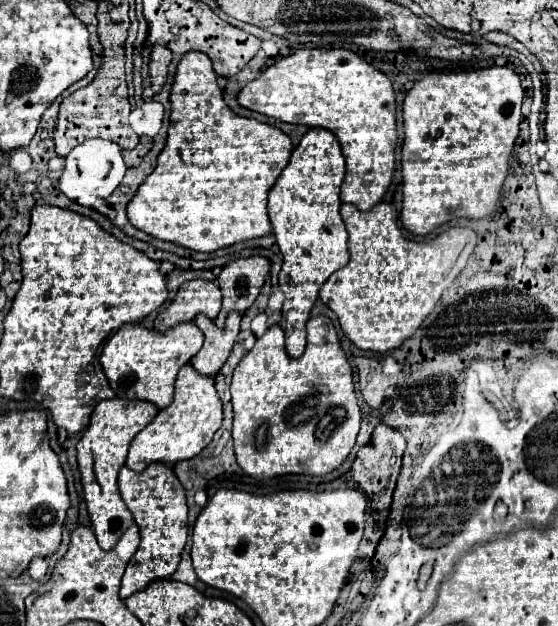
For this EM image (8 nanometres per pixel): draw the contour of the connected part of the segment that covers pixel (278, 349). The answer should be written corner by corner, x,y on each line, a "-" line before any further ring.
314,316
306,325
307,344
300,358
290,358
284,350
284,330
274,324
254,348
246,352
232,376
232,406
234,406
234,452
240,468
254,478
274,478
284,474
322,476
336,470
354,448
360,430
360,408
354,396
352,368
340,348
334,324
328,316

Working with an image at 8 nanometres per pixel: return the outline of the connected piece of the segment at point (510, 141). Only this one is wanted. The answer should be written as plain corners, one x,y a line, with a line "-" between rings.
490,66
470,72
432,72
418,80
404,98
404,146
402,146
402,178
404,204
402,224
412,234
430,234
436,226
452,218
484,218
500,198
504,178
508,174
508,158
518,138
522,120
520,104
524,92
520,76
508,66

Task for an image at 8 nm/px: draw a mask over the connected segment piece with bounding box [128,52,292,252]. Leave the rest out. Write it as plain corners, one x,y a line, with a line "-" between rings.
188,52
176,70
172,84
172,114
166,146
158,156
156,170
140,184
128,204
128,220
138,230
174,242
196,252
214,252
238,242
262,238
272,232
268,218
268,192
292,154
290,138
276,126
234,114
216,84
216,72
204,52

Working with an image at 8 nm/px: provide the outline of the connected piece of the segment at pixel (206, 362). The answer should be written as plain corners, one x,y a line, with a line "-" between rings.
230,312
226,318
226,326
218,328
210,318
204,314
196,316
196,326
204,332
204,346
200,352
190,360
190,364
204,376
216,376
222,364
228,360
232,346
236,342
240,330
242,316
238,312

